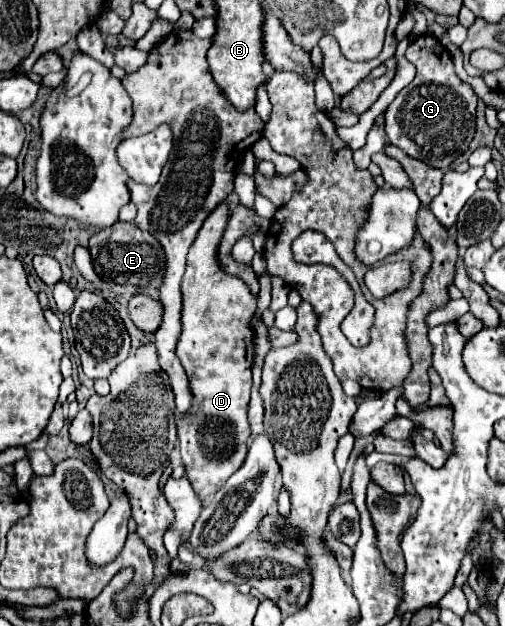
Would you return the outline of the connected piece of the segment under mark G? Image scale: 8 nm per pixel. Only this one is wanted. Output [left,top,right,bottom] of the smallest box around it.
[385,35,479,171]

